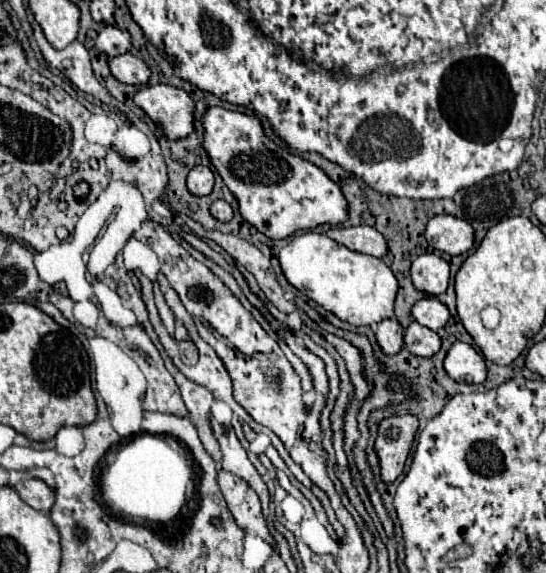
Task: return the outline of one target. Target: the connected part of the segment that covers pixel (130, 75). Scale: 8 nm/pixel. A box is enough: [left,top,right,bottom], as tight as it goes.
[109,53,151,85]

